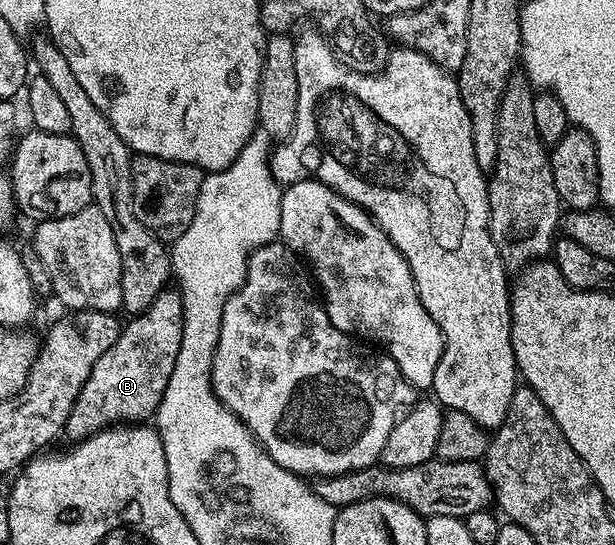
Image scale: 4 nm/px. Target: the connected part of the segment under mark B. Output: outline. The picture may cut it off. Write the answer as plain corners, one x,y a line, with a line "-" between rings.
166,288
141,314
134,314
124,323
119,340
99,356
95,368
91,368
91,376
87,376
87,384
83,384
83,392
79,392
79,400
75,400
75,408
71,408
71,416
67,416
63,434
67,439
84,440
100,430
118,424
141,424
156,415
159,404
163,400
163,392
167,392
167,380
171,380
171,372
175,369
175,356
179,356
179,344
183,340
183,304
181,291
177,288

